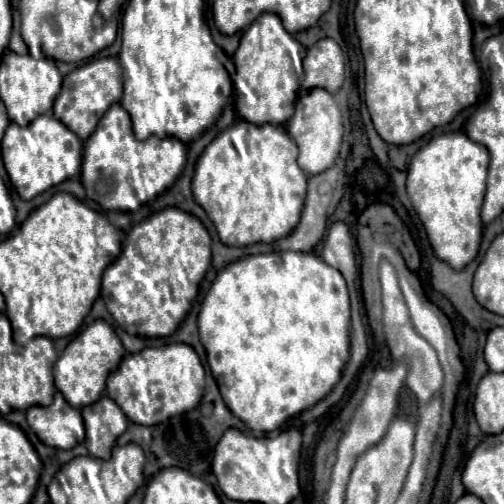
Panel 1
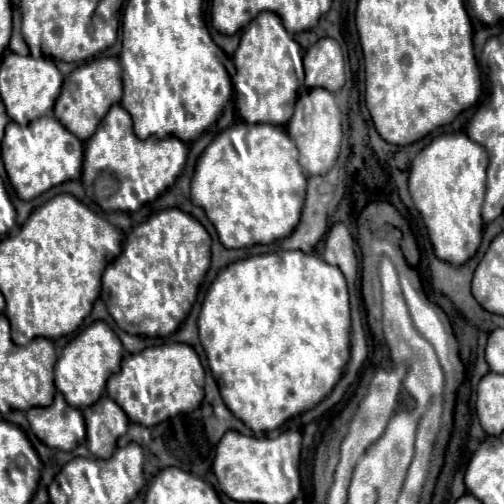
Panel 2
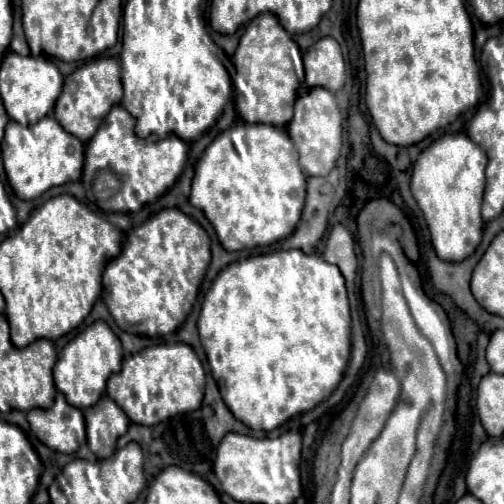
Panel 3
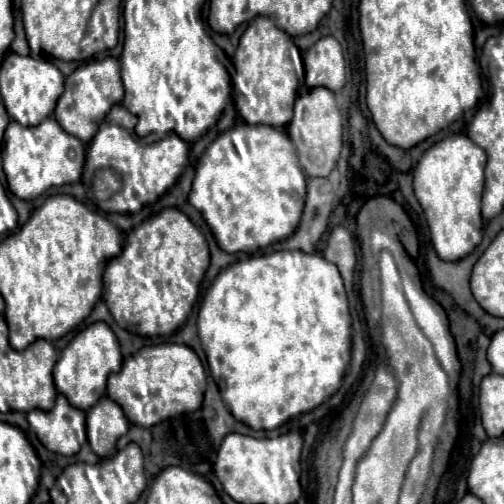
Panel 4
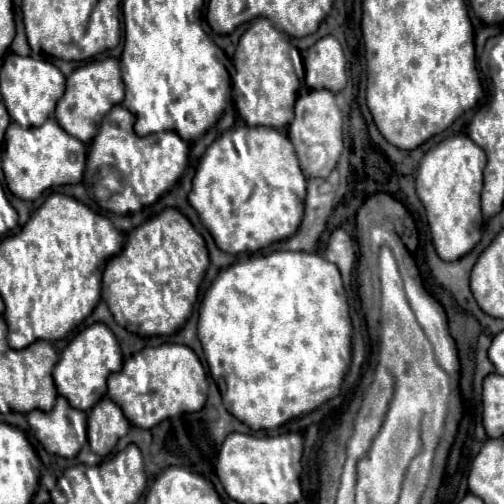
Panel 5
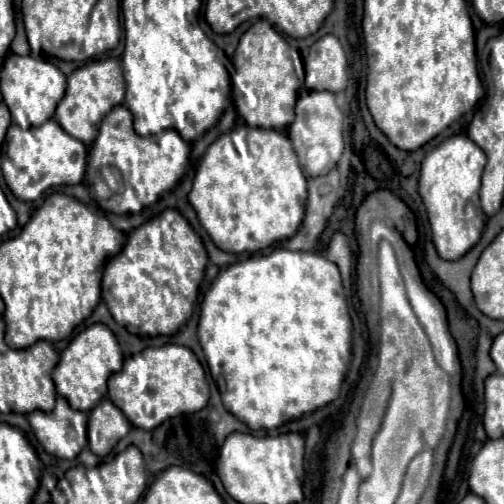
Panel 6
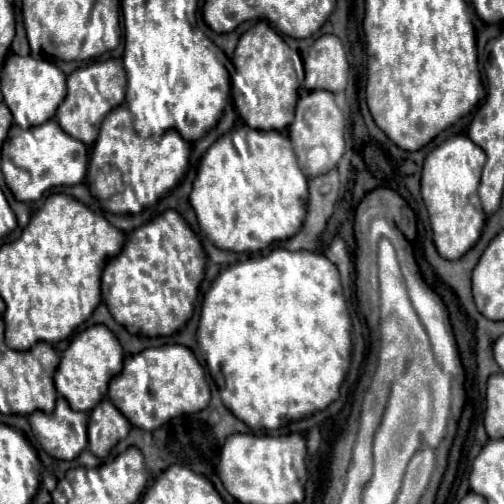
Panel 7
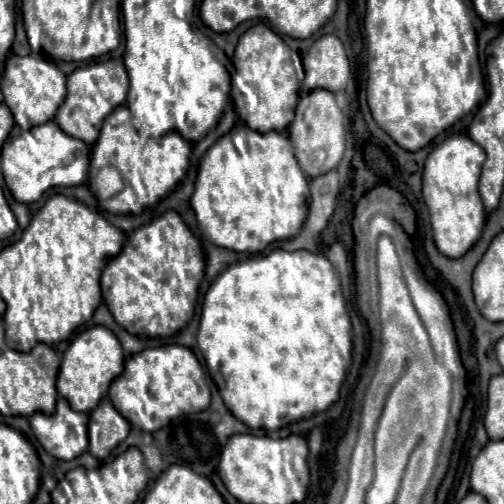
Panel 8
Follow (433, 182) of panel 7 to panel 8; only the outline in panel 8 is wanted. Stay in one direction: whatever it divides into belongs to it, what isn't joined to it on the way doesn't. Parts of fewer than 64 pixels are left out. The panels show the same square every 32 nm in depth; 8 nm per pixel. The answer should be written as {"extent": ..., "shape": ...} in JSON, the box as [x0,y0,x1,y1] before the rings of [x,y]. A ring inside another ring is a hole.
{"extent":[422,134,486,256],"shape":[[[464,134],[446,138],[426,158],[422,174],[422,196],[430,212],[434,242],[444,256],[464,256],[482,234],[486,222],[486,210],[478,194],[478,178],[482,164],[484,150]]]}

